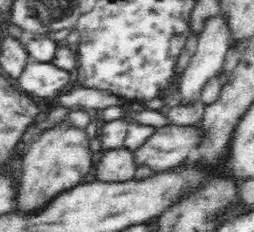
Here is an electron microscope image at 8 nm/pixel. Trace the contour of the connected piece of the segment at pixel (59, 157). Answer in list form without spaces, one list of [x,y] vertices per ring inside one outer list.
[[[66,120],[44,129],[38,139],[28,145],[28,151],[22,157],[20,195],[16,196],[20,213],[40,213],[57,195],[83,181],[92,163],[90,140],[86,129],[77,128]]]

